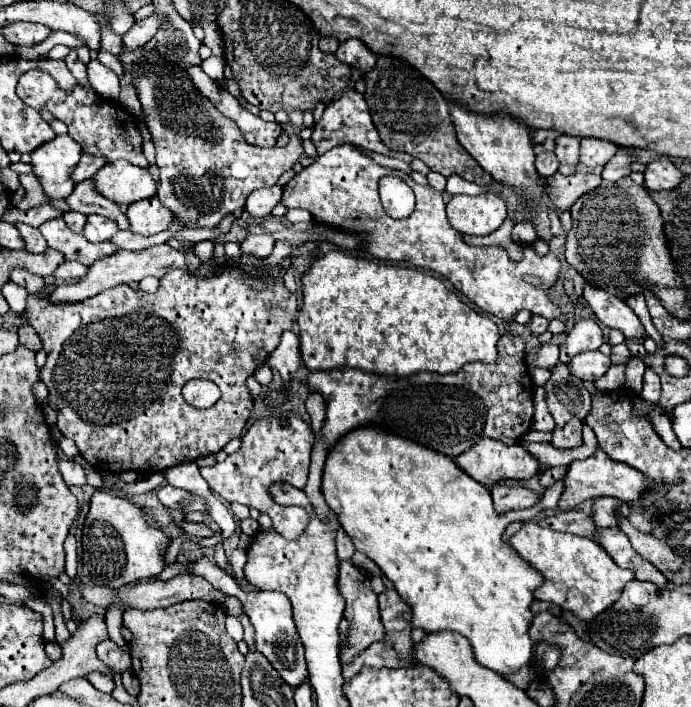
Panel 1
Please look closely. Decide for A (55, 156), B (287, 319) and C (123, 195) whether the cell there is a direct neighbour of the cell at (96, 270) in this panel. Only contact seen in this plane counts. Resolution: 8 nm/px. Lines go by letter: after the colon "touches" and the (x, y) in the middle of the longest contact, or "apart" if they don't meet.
A: apart
B: touches (88, 297)
C: apart

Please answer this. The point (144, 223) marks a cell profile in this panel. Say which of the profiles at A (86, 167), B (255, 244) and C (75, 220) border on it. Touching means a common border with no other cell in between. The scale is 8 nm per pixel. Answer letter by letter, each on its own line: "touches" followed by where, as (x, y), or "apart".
A: apart
B: apart
C: apart

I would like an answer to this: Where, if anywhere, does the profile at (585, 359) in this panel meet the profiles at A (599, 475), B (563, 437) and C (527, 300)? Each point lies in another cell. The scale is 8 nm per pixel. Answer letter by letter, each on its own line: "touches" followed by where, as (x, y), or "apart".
A: apart
B: apart
C: apart

